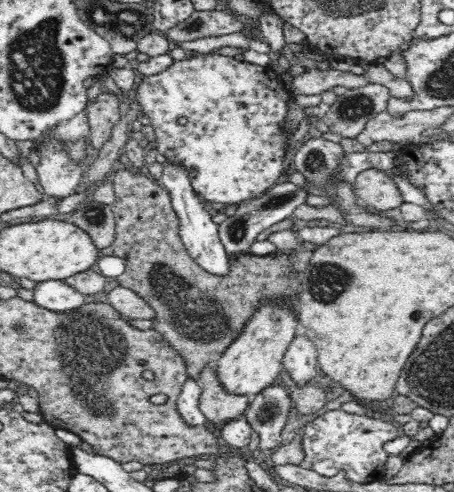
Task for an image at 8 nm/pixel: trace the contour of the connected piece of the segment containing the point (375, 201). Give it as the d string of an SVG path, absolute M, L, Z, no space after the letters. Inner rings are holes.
M369 168L357 175L354 193L366 206L381 211L399 208L404 203L391 173L378 168Z

